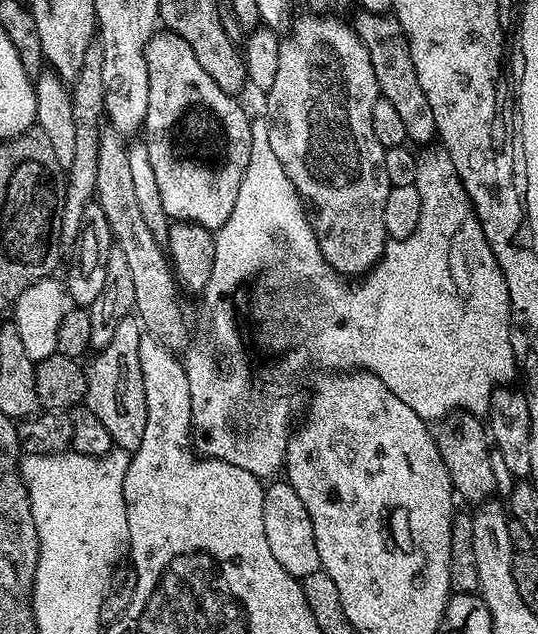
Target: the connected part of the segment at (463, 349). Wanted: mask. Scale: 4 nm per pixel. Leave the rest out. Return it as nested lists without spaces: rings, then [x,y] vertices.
[[[264,120],[252,122],[253,138],[251,139],[251,151],[249,152],[249,162],[245,168],[243,179],[239,183],[239,194],[232,208],[231,215],[228,216],[225,224],[221,225],[215,237],[215,267],[211,271],[211,277],[225,277],[225,284],[230,290],[235,291],[237,287],[247,282],[248,279],[256,281],[257,288],[262,289],[257,306],[251,311],[251,317],[261,317],[272,329],[272,343],[274,351],[285,353],[286,358],[282,359],[286,365],[297,367],[303,363],[315,363],[315,365],[363,365],[367,364],[376,370],[375,375],[383,381],[385,386],[411,411],[420,415],[421,420],[426,423],[440,422],[442,417],[448,416],[454,411],[464,411],[478,415],[488,414],[489,404],[493,398],[493,392],[498,387],[509,387],[514,384],[513,380],[518,380],[519,366],[516,357],[513,356],[513,331],[509,324],[509,292],[507,283],[503,279],[503,271],[483,235],[483,227],[479,223],[477,213],[473,210],[471,199],[459,179],[459,171],[455,171],[455,163],[451,163],[451,155],[444,147],[425,147],[420,150],[417,157],[417,180],[416,186],[419,191],[421,206],[419,207],[419,227],[407,239],[402,241],[386,240],[385,250],[381,252],[381,258],[376,265],[360,278],[358,285],[353,285],[348,289],[344,285],[342,274],[333,270],[325,261],[325,257],[319,251],[317,236],[313,233],[313,223],[307,212],[307,206],[302,201],[297,189],[287,179],[287,171],[283,171],[283,163],[275,159],[275,151],[271,151],[269,142],[269,126]]]

